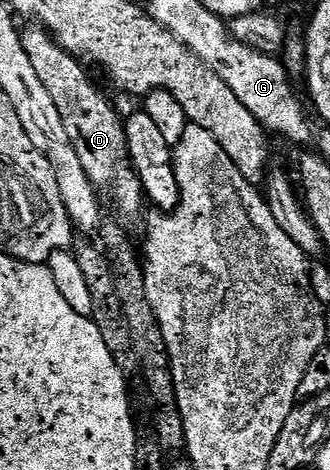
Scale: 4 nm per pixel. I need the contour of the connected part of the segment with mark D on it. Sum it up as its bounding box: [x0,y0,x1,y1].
[21,24,147,227]

